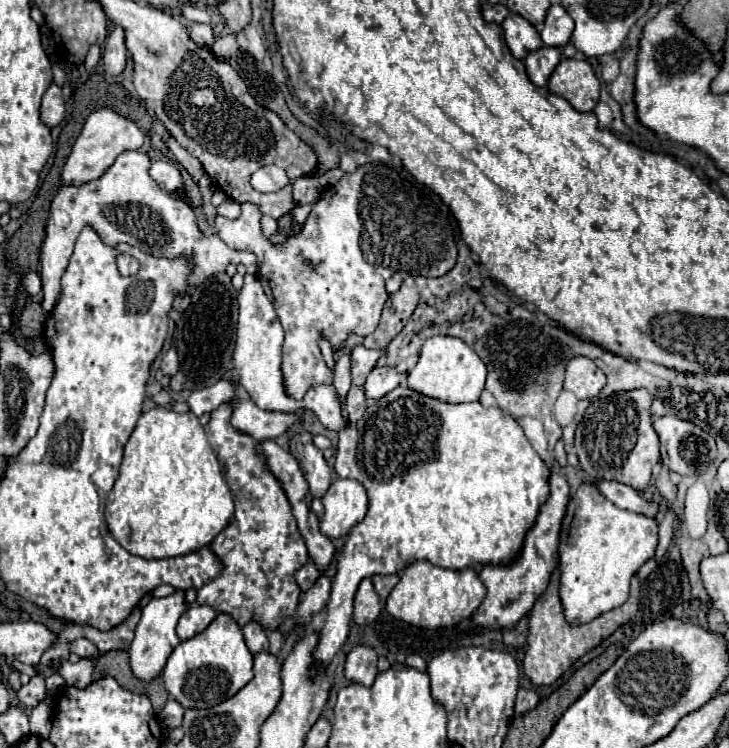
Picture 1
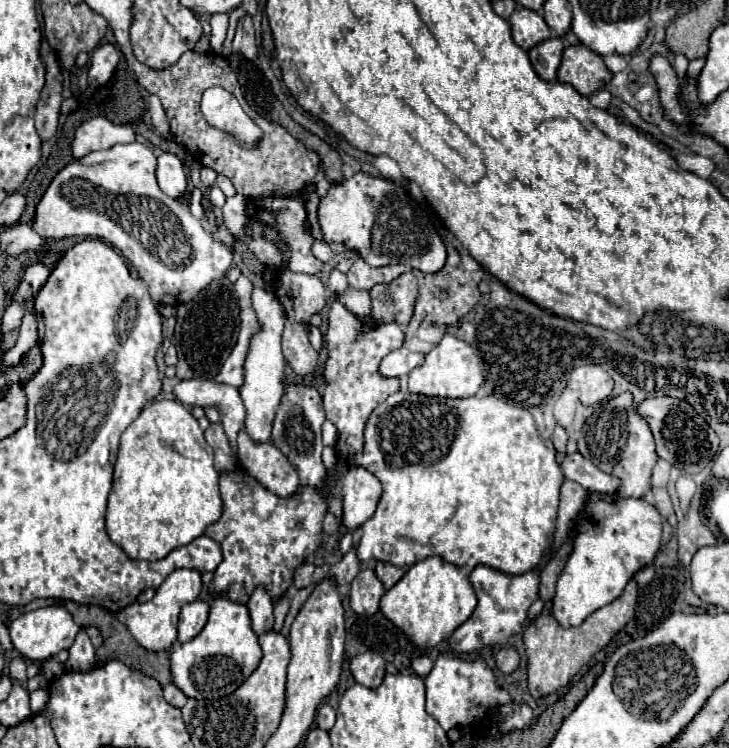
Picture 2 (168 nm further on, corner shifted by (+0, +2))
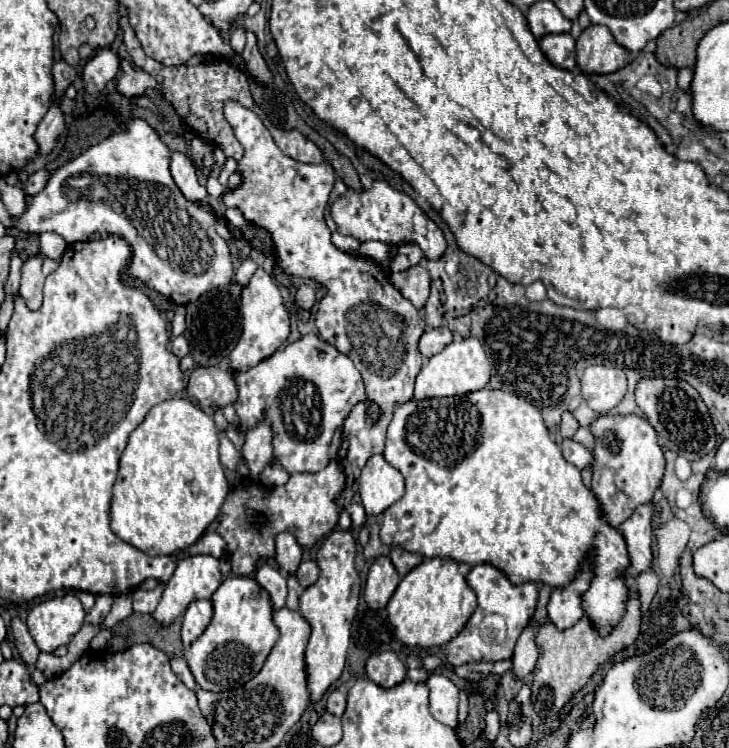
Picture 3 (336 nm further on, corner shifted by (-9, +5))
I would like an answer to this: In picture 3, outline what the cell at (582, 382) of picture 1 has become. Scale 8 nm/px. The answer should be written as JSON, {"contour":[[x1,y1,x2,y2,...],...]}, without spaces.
{"contour":[[590,365,584,369,580,383,584,401,598,413,612,411,626,395,626,375,618,367]]}

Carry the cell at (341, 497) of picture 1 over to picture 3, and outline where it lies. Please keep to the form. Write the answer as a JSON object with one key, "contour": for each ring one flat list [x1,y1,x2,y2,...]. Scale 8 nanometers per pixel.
{"contour":[[372,455,358,479,360,499,366,515,380,515,404,495,404,477,392,469,382,455]]}

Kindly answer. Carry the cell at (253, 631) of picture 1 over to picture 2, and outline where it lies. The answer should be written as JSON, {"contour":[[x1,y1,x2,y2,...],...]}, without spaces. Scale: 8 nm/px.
{"contour":[[255,588,255,592,251,594,247,606,249,606,253,630,257,634,263,634,263,632,273,628,273,622,275,622,273,620,273,600,267,594,265,588]]}

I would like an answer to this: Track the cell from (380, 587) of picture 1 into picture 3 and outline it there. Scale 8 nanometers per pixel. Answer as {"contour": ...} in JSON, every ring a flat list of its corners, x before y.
{"contour":[[392,547,390,549,390,561,392,561,392,565,396,567,396,571,400,573,400,577,404,577,408,571,412,571,416,565,420,565,422,563,422,555,416,555,416,553,408,553,408,551,404,551,404,549,400,549,400,547]]}

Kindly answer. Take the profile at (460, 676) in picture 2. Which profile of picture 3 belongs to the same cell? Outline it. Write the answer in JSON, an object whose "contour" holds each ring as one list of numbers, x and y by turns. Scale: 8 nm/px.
{"contour":[[432,675,426,683,430,689,430,713,440,723,448,727,456,727,460,689,444,675]]}

